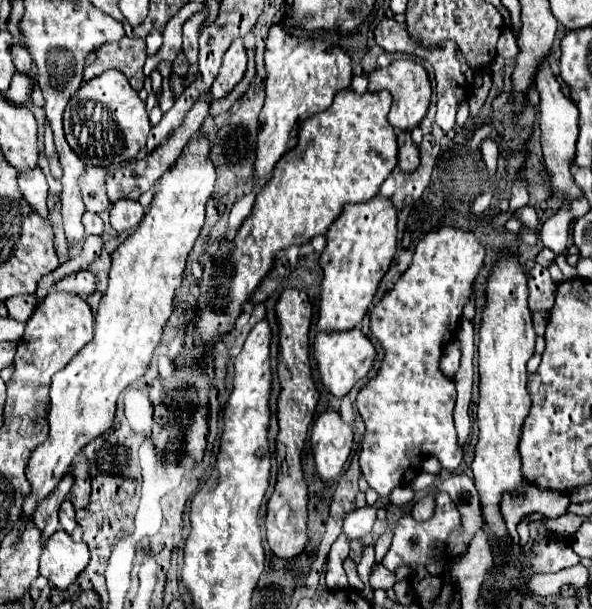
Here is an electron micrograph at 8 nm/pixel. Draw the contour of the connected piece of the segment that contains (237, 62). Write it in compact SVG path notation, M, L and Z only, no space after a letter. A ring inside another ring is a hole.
M242 40L234 42L228 52L226 52L226 58L222 62L222 70L218 74L218 78L214 80L214 86L210 90L212 98L224 98L232 92L232 88L244 78L244 72L246 72L246 48L242 44Z

